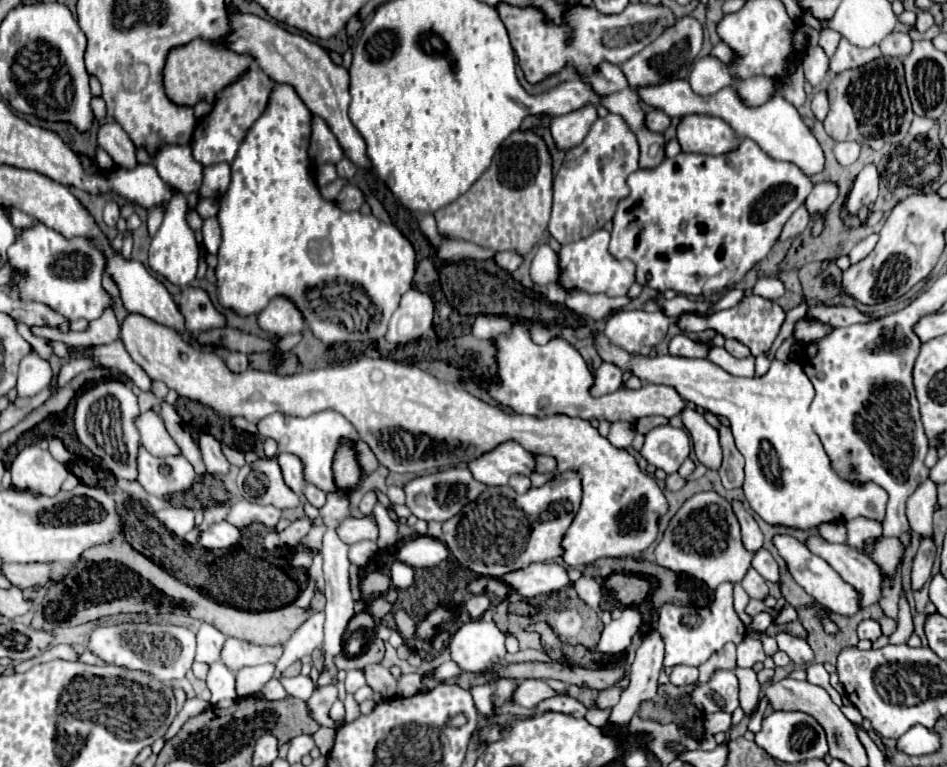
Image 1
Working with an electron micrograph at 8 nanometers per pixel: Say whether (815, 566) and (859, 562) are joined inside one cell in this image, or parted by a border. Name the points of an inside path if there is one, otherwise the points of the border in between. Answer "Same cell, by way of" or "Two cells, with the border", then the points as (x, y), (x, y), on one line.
Two cells, with the border (807, 545), (814, 554), (826, 560), (844, 582), (851, 584), (860, 593), (860, 604), (863, 607)

